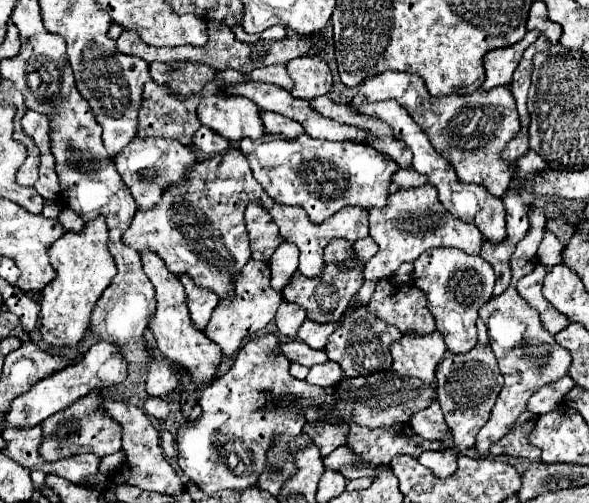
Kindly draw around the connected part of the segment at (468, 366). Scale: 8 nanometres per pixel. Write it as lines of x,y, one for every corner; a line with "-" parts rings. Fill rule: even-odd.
479,341
473,347
473,353
477,353
477,357
467,357
467,353
451,355
447,359
443,359
435,371
437,395
439,395
437,399
443,409
445,423
451,431
453,443
445,451
419,455
419,463
429,467
433,471
433,475
441,477
441,479
451,477
457,471
459,455
475,445
475,437
481,431
481,427
485,425
485,421
489,419
489,413
491,413
491,409
497,401
497,395
501,391
501,385
503,385
503,377
499,373
497,359
489,357
491,355
489,341

